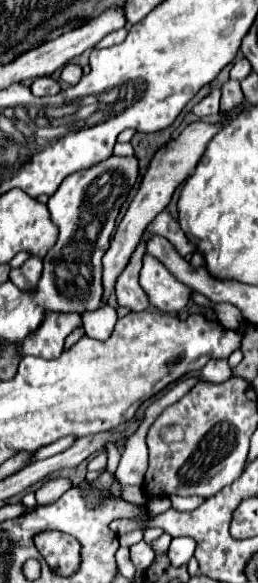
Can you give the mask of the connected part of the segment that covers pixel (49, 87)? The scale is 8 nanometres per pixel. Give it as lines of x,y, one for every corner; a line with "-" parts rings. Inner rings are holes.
35,78
31,84
31,92
35,96
47,96
47,94
57,94
61,88
53,78

